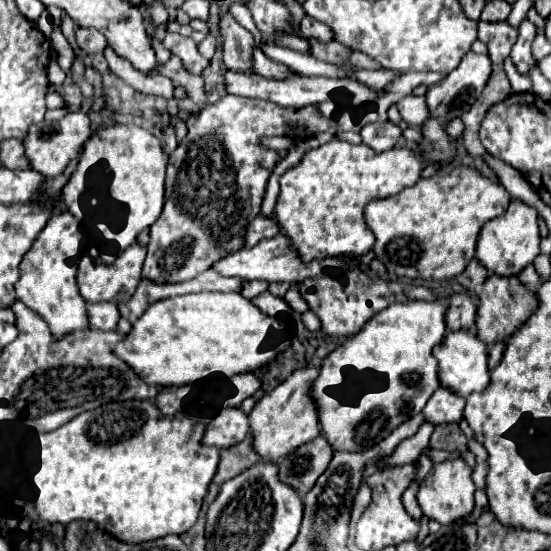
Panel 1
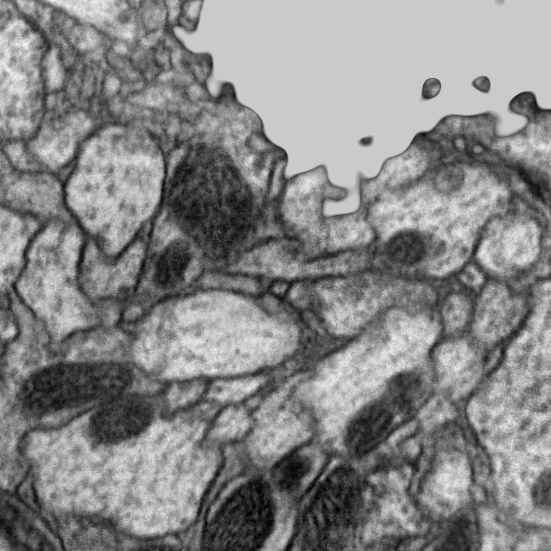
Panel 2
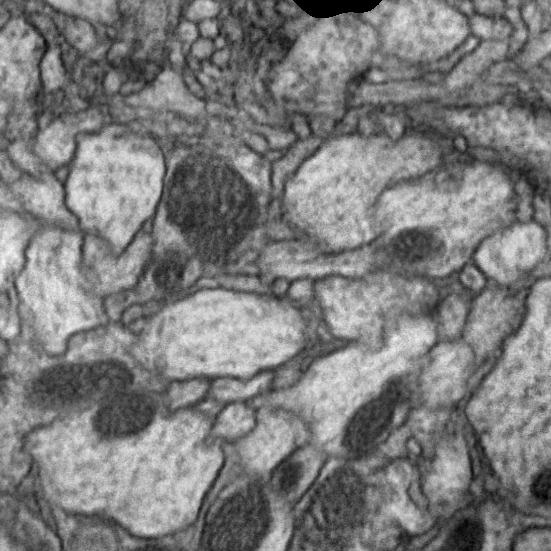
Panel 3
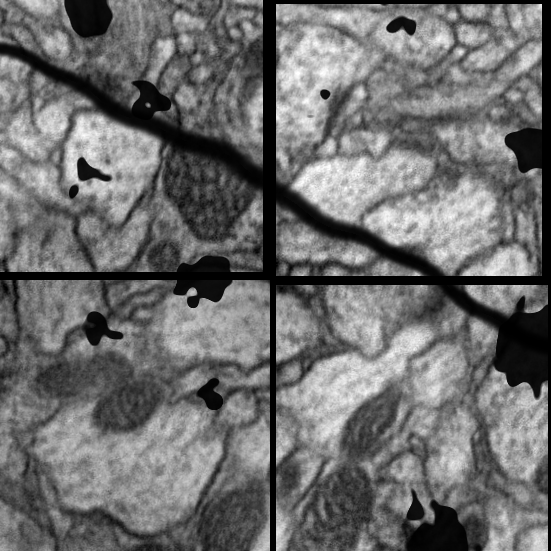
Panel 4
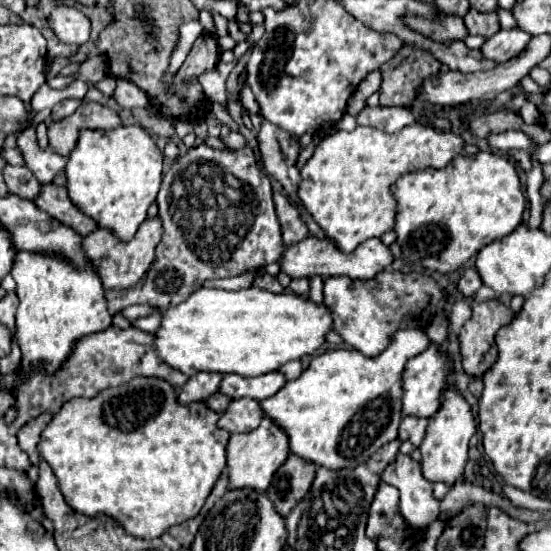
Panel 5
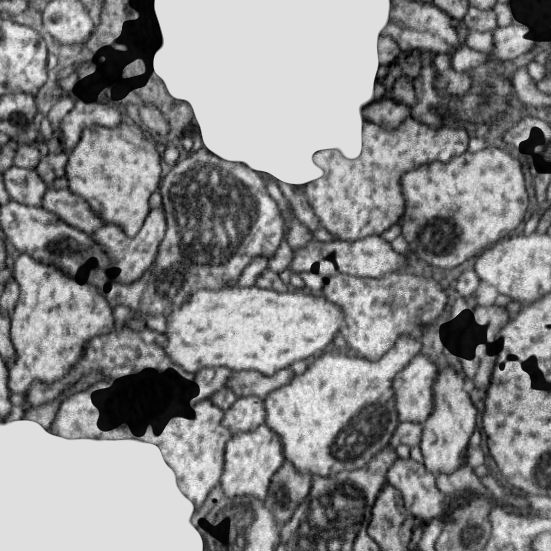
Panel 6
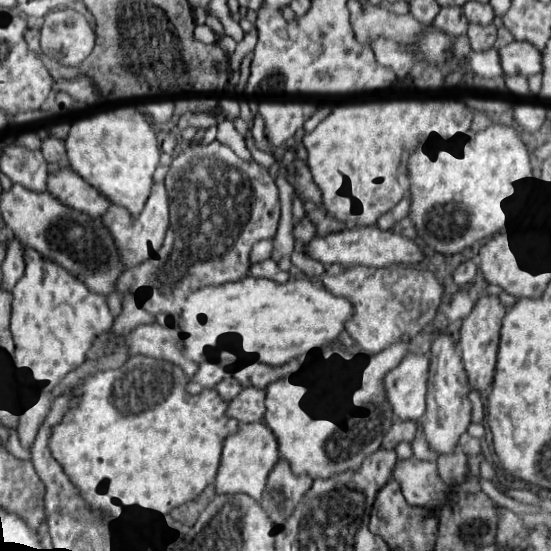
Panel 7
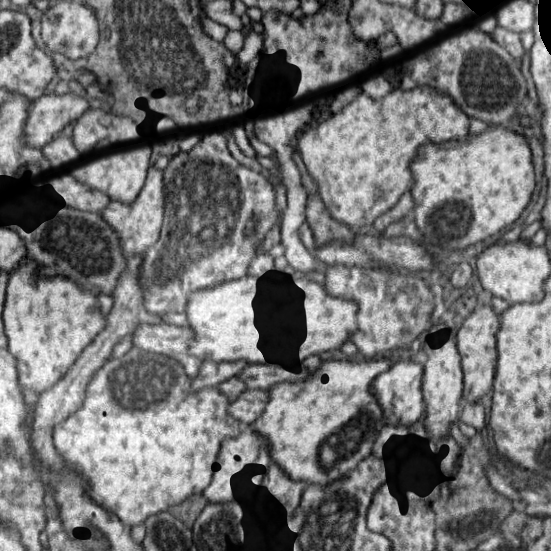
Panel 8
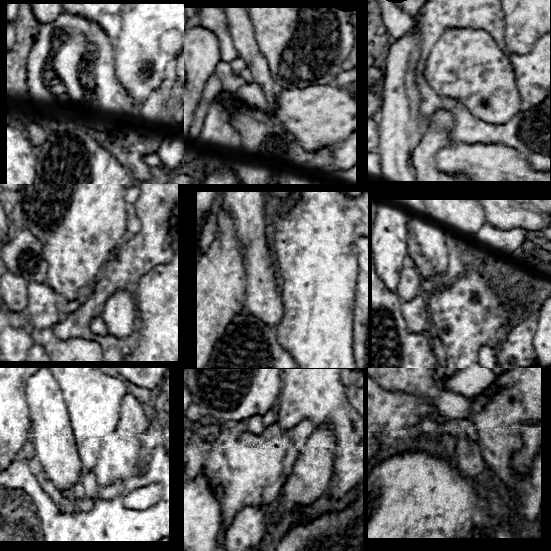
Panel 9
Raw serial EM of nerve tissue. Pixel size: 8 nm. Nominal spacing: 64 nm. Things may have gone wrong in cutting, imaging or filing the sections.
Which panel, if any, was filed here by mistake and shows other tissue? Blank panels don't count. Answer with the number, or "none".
9

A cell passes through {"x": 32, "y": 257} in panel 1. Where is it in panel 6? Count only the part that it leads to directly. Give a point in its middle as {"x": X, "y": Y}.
{"x": 55, "y": 319}

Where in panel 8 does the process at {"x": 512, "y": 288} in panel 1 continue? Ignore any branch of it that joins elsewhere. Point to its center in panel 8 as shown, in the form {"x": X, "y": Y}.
{"x": 477, "y": 339}

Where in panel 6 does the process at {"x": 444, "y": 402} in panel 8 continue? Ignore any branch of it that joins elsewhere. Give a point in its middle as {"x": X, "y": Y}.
{"x": 445, "y": 437}

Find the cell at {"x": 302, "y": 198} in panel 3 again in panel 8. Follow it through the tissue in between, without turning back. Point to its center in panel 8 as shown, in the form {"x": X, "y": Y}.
{"x": 361, "y": 162}

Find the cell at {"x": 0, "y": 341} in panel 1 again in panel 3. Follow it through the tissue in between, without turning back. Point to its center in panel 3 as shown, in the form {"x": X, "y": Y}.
{"x": 9, "y": 323}

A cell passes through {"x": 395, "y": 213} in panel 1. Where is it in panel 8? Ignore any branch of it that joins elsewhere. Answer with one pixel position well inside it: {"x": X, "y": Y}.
{"x": 463, "y": 192}

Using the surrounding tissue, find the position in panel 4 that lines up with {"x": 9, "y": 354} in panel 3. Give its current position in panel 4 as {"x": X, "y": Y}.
{"x": 6, "y": 352}

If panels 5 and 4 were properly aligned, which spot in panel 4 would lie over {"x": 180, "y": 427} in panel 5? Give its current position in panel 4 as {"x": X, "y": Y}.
{"x": 180, "y": 419}

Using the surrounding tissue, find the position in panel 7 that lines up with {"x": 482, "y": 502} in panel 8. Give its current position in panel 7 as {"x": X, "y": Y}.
{"x": 485, "y": 504}

